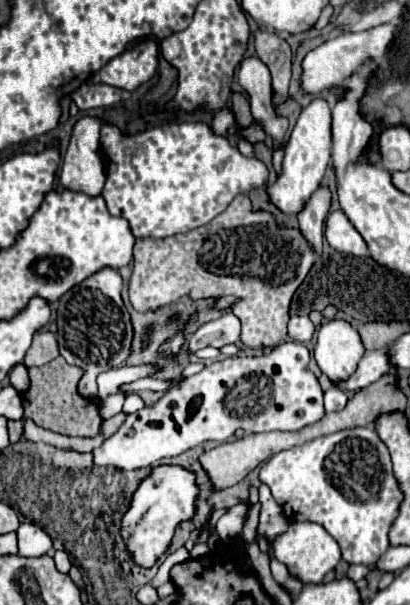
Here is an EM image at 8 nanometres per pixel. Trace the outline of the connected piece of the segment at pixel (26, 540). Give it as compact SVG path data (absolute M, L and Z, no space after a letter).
M22 522L16 530L18 536L18 554L20 556L42 556L52 550L50 536L32 522Z

